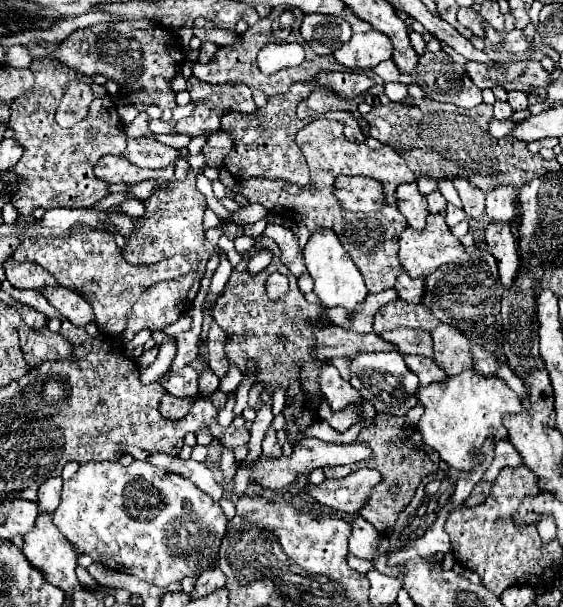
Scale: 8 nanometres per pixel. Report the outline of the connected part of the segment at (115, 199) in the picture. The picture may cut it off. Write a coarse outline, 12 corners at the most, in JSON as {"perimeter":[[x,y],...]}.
{"perimeter":[[125,192],[109,195],[92,208],[99,211],[119,206],[125,200]]}

